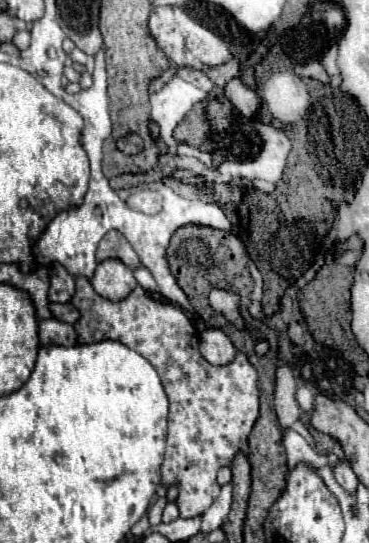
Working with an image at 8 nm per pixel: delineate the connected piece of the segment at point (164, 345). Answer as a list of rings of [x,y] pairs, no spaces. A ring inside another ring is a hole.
[[[85,276],[75,278],[77,290],[71,298],[71,304],[79,310],[81,318],[73,324],[77,332],[79,344],[91,344],[91,342],[101,342],[101,340],[117,340],[131,350],[139,352],[143,358],[151,362],[151,366],[157,370],[163,388],[169,398],[169,430],[167,430],[167,450],[165,450],[165,460],[161,466],[161,482],[169,488],[171,484],[179,486],[179,496],[177,496],[177,508],[181,518],[193,518],[201,516],[219,496],[219,484],[215,480],[217,470],[221,466],[231,466],[233,458],[237,452],[247,450],[247,436],[259,416],[259,388],[257,388],[257,370],[251,366],[245,354],[237,354],[233,362],[227,366],[213,366],[209,364],[197,348],[197,336],[195,336],[195,326],[191,320],[185,316],[181,308],[175,308],[169,302],[157,302],[151,300],[141,286],[135,286],[135,290],[119,300],[111,302],[103,296],[99,296],[91,282]]]

